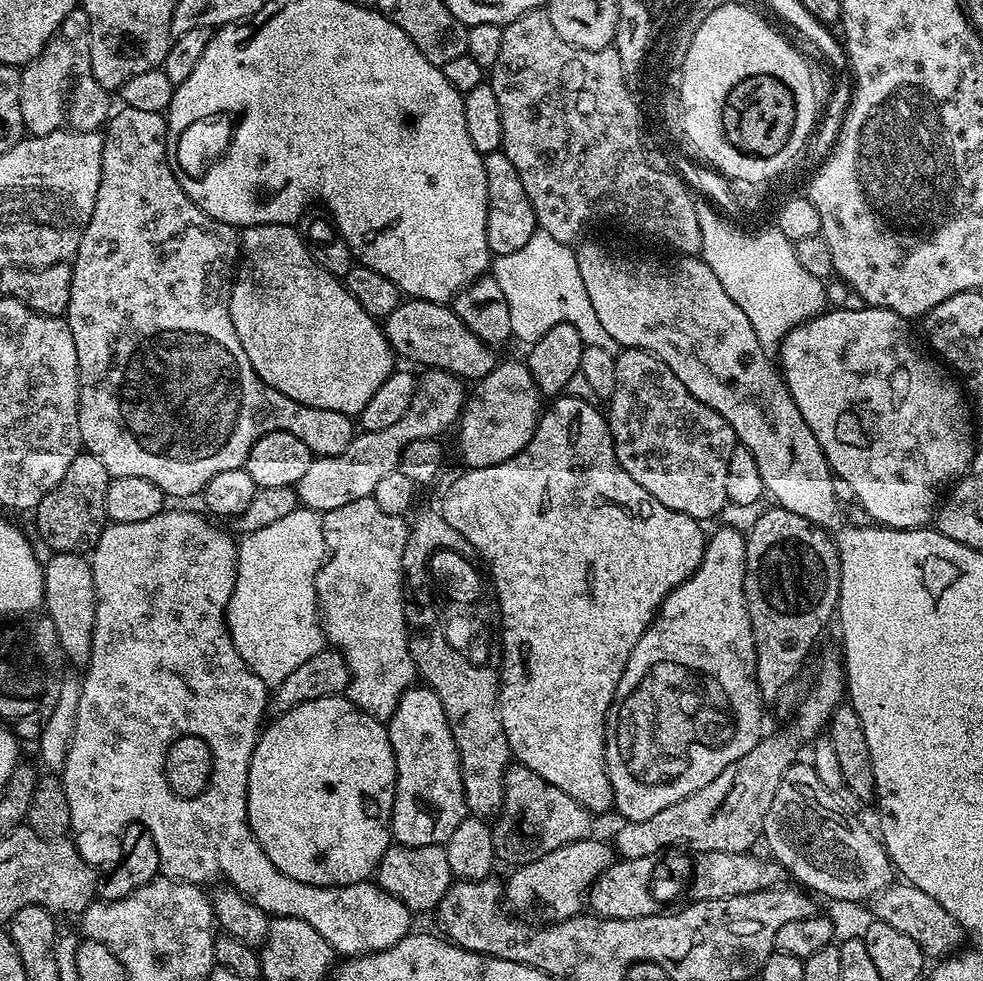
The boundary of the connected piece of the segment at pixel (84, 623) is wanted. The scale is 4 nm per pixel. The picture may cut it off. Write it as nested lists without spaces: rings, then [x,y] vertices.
[[[57,552],[49,557],[43,565],[43,607],[58,630],[58,642],[69,661],[73,665],[87,665],[92,657],[92,635],[96,621],[96,587],[91,559],[78,552]]]

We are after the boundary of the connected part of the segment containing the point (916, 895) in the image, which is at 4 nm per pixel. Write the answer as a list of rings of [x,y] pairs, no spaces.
[[[893,882],[874,897],[870,907],[873,912],[871,915],[875,919],[886,922],[886,926],[894,926],[894,930],[902,930],[902,934],[914,938],[914,942],[918,942],[918,946],[924,951],[925,957],[944,958],[961,947],[960,923],[950,918],[950,914],[946,914],[946,910],[942,910],[942,906],[938,906],[938,902],[930,898],[930,894],[918,890],[918,886],[907,882]]]

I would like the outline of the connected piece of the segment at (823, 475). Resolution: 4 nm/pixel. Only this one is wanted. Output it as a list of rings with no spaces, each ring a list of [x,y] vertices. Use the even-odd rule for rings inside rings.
[[[583,244],[574,252],[578,274],[582,274],[582,286],[586,286],[586,294],[590,294],[590,306],[594,306],[594,314],[598,314],[598,322],[602,322],[606,334],[610,334],[621,349],[642,348],[666,362],[666,366],[678,374],[678,382],[682,382],[698,402],[718,410],[718,414],[730,422],[737,441],[748,448],[750,454],[754,454],[754,462],[758,462],[765,493],[773,496],[779,507],[804,516],[811,524],[832,530],[842,511],[834,494],[834,473],[818,446],[818,438],[814,438],[810,426],[806,426],[783,375],[773,361],[773,365],[768,361],[769,353],[758,342],[750,318],[746,318],[742,306],[722,290],[718,274],[714,274],[699,255],[680,254],[673,264],[663,264],[660,260],[627,260],[607,252],[600,244]]]

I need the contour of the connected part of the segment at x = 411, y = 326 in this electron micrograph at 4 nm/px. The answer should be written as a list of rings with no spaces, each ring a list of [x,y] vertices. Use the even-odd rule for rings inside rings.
[[[401,299],[398,307],[383,317],[382,327],[397,357],[405,356],[416,364],[425,364],[428,370],[450,372],[459,376],[461,381],[475,382],[482,379],[498,363],[493,349],[481,342],[458,318],[448,304],[435,304],[429,300]],[[469,380],[469,381],[468,381]]]

